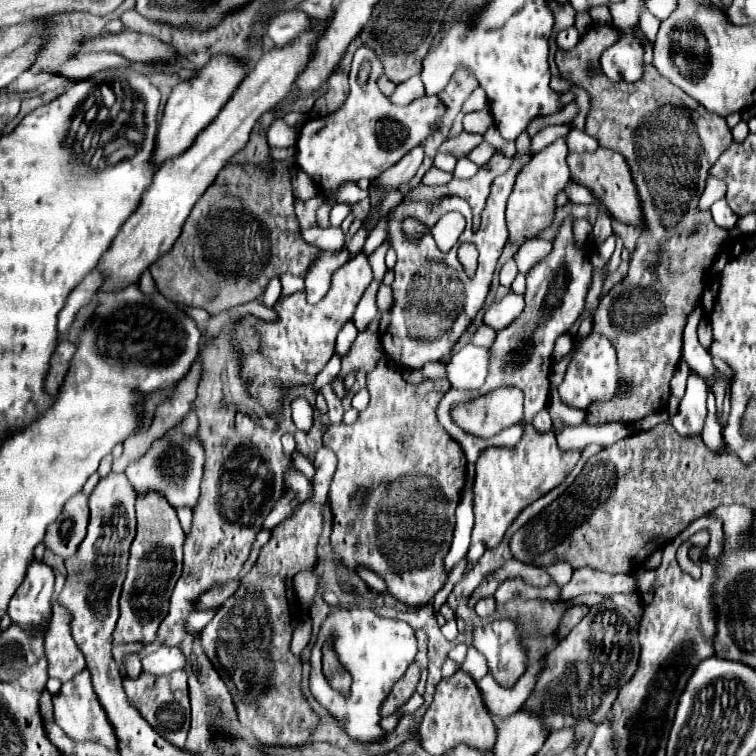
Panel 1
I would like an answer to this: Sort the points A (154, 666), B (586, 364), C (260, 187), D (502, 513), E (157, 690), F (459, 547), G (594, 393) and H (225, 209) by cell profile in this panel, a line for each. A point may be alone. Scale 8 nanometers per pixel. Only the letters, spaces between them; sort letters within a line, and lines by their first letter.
A
B G
C H
D
E
F

